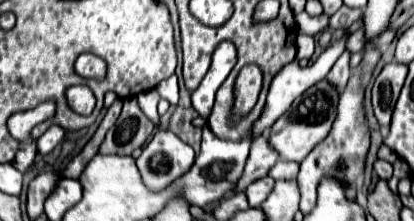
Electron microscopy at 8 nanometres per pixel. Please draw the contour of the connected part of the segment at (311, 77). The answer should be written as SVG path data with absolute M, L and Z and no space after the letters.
M341 39L341 41L337 41L337 43L331 43L323 53L321 53L321 57L309 67L301 67L299 65L299 59L293 59L291 63L287 63L275 77L273 77L273 81L271 81L271 87L269 87L269 95L267 95L267 107L265 107L265 111L263 111L263 117L255 123L255 137L259 137L265 129L269 129L289 107L291 107L291 103L301 95L301 93L305 93L309 87L313 87L315 83L319 83L321 79L325 79L325 75L329 73L329 69L333 67L333 63L339 59L339 55L345 51L345 39Z

